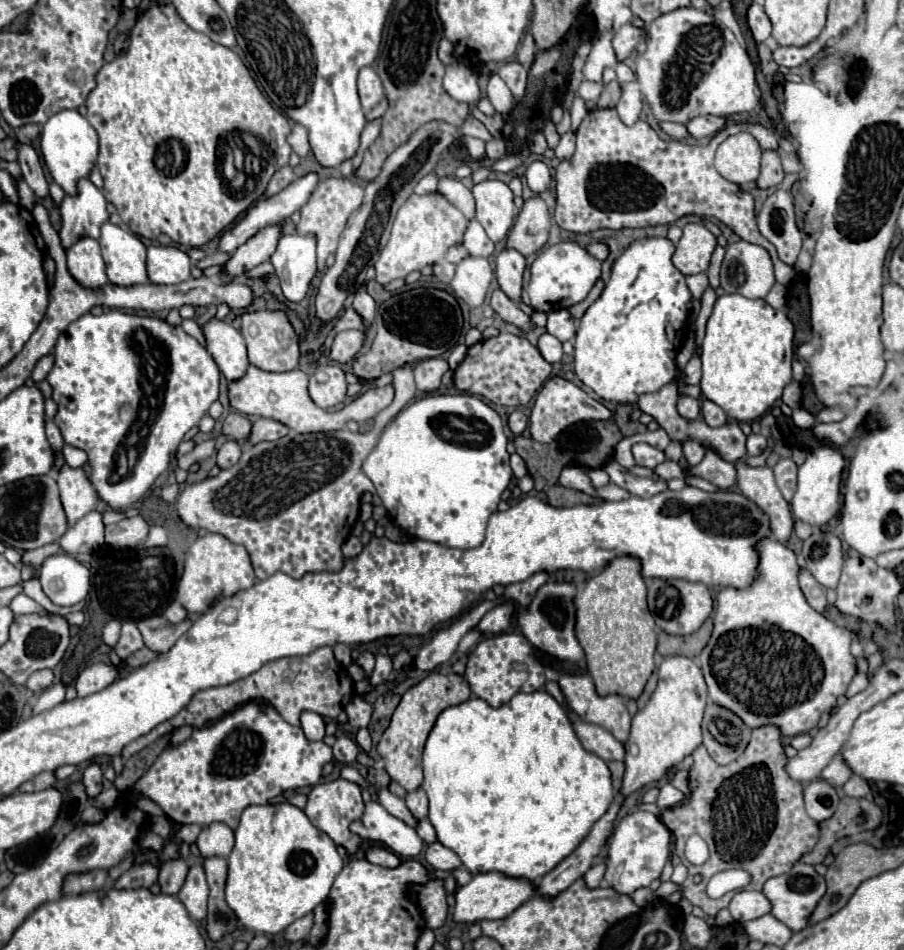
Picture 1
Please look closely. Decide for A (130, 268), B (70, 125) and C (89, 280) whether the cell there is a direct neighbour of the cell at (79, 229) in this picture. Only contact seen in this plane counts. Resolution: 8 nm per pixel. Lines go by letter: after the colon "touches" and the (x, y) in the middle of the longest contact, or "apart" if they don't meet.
A: touches (100, 227)
B: touches (75, 186)
C: touches (79, 238)

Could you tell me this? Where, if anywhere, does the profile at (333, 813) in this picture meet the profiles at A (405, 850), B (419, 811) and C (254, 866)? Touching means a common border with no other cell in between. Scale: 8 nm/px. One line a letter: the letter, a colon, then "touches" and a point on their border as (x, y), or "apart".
A: touches (355, 820)
B: apart
C: touches (318, 828)

